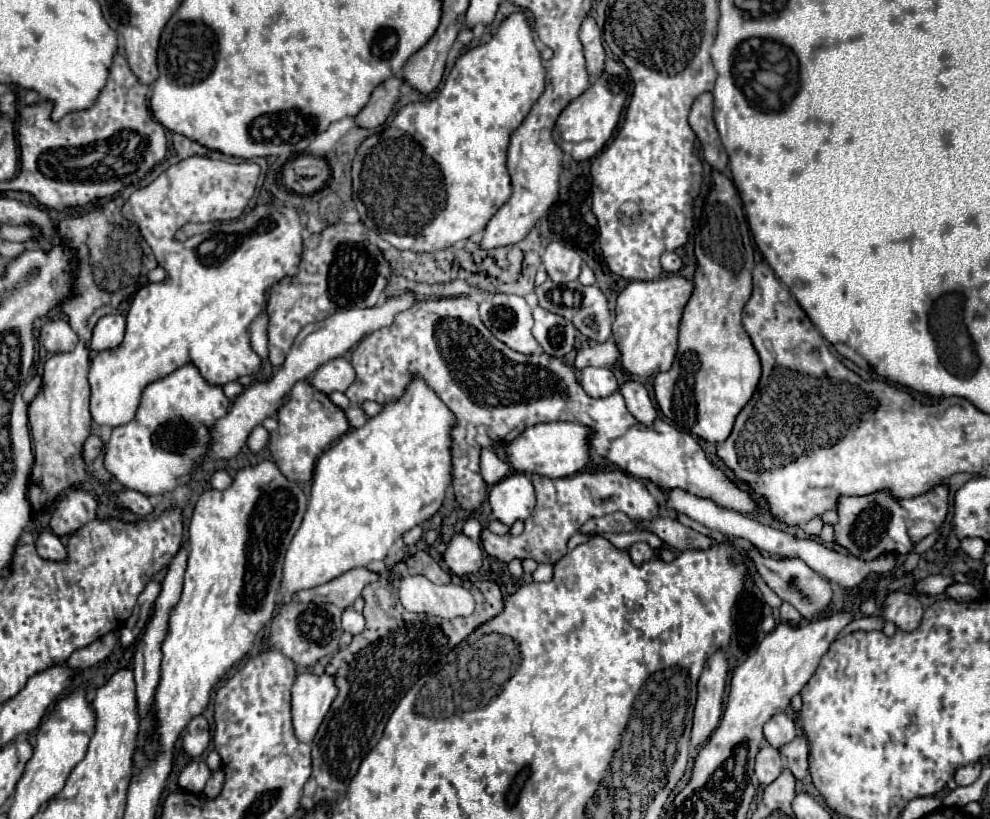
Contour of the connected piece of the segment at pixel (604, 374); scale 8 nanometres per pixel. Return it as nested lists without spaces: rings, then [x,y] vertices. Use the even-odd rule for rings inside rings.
[[[588,366],[578,372],[578,378],[580,378],[580,386],[584,388],[584,392],[592,398],[606,398],[618,390],[618,382],[616,382],[612,370],[608,370],[608,368]]]

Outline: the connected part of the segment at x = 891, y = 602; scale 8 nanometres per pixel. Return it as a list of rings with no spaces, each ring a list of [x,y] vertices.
[[[892,592],[892,594],[888,594],[888,598],[882,606],[882,618],[886,622],[890,620],[892,624],[896,624],[896,628],[900,628],[904,632],[916,630],[922,620],[922,614],[924,614],[924,606],[914,594]]]

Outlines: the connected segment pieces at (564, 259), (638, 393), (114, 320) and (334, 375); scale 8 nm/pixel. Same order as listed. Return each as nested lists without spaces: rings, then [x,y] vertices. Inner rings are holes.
[[[550,242],[542,254],[542,264],[552,282],[566,284],[578,278],[582,258],[574,248],[560,242]]]
[[[626,382],[622,386],[622,396],[626,400],[626,406],[630,414],[644,426],[652,426],[654,420],[658,418],[656,408],[648,396],[648,390],[640,382]]]
[[[108,314],[102,316],[94,330],[92,330],[92,340],[90,340],[90,348],[100,352],[100,350],[108,350],[108,348],[116,348],[122,338],[124,338],[124,326],[126,320],[122,314]]]
[[[334,358],[316,370],[312,386],[324,394],[330,394],[334,390],[344,392],[352,384],[352,380],[354,380],[352,364],[344,358]]]

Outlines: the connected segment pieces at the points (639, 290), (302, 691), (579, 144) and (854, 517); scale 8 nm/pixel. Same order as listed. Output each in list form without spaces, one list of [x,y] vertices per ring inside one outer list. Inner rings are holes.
[[[670,274],[662,276],[650,282],[630,282],[616,300],[616,318],[612,322],[612,340],[618,346],[620,352],[620,364],[622,368],[638,378],[648,378],[654,376],[656,372],[668,372],[674,356],[676,356],[676,346],[678,346],[678,324],[680,316],[684,310],[684,304],[688,302],[688,296],[692,294],[692,282],[688,282],[682,276]]]
[[[302,672],[292,686],[292,726],[300,742],[312,742],[320,722],[324,720],[332,700],[336,698],[336,684],[332,676],[316,676]]]
[[[608,58],[604,68],[606,70],[602,72],[602,76],[582,96],[572,100],[564,108],[564,112],[556,120],[556,126],[554,126],[554,132],[552,132],[554,134],[554,142],[564,152],[568,152],[574,160],[594,158],[604,148],[604,144],[612,138],[612,134],[614,134],[614,130],[618,126],[620,112],[622,112],[624,102],[626,102],[624,86],[626,86],[628,74],[626,74],[624,66],[618,64],[616,60]]]
[[[876,492],[862,498],[844,496],[844,500],[838,504],[838,516],[840,520],[834,526],[834,542],[860,560],[874,560],[882,554],[904,556],[914,548],[906,534],[906,510],[888,492]]]

